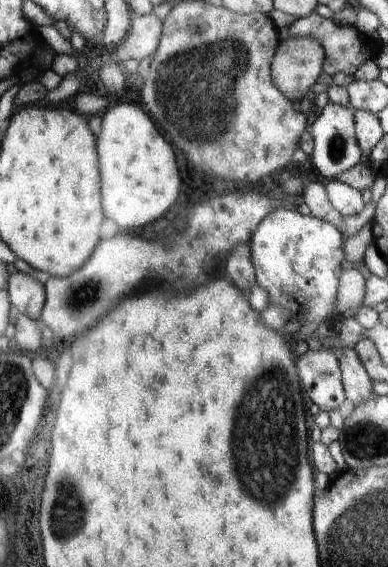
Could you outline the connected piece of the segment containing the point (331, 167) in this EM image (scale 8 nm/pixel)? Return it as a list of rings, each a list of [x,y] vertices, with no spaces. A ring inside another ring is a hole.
[[[329,101],[317,114],[315,121],[309,126],[314,140],[311,162],[325,178],[335,179],[339,173],[361,163],[363,151],[356,141],[355,119],[353,110]]]

